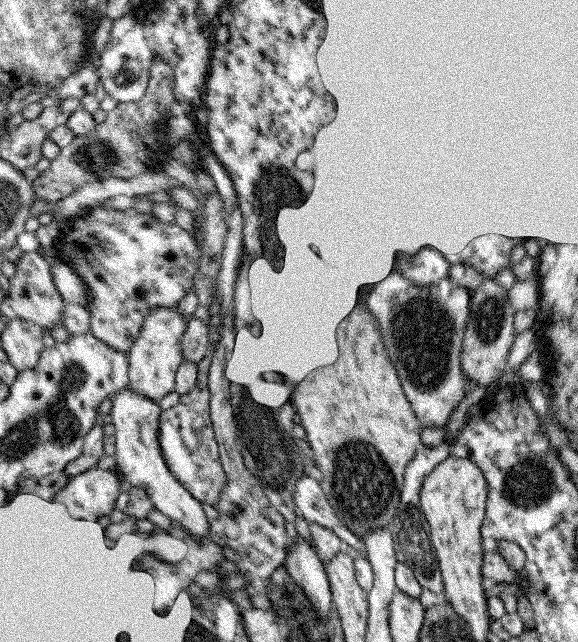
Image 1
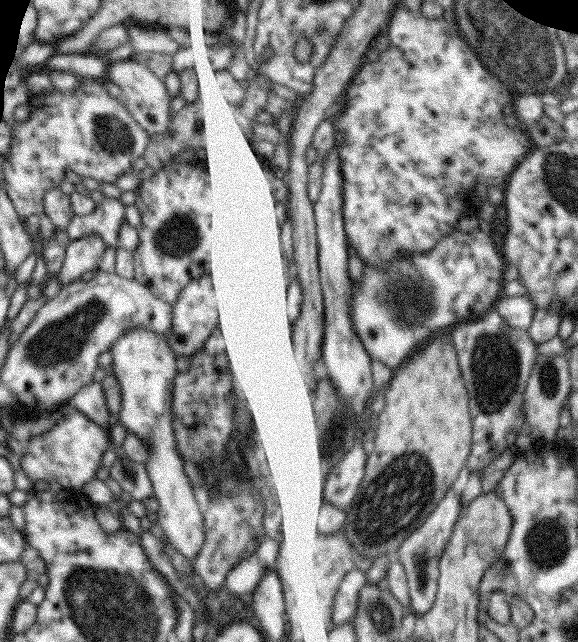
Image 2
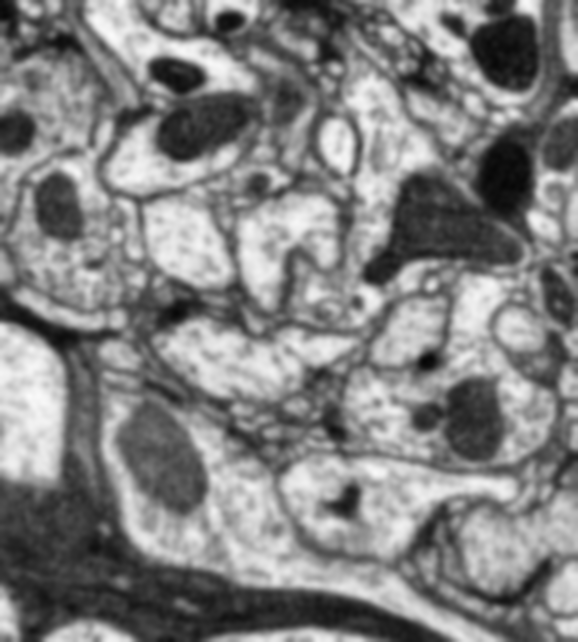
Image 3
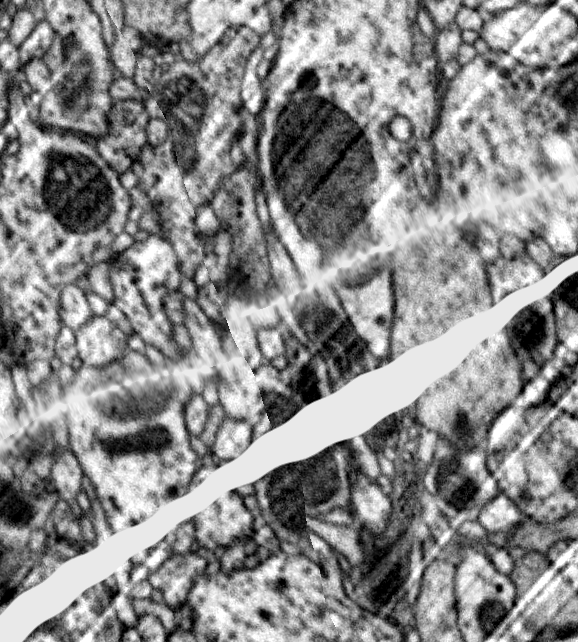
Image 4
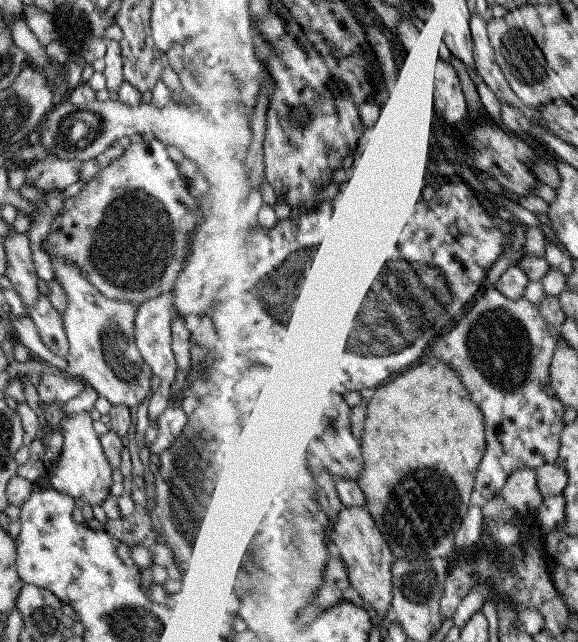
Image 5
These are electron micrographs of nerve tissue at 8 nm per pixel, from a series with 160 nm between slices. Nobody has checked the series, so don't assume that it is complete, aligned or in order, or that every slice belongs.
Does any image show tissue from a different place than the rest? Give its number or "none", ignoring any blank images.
3

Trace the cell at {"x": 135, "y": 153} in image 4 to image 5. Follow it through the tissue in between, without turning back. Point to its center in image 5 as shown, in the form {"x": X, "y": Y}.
{"x": 142, "y": 62}

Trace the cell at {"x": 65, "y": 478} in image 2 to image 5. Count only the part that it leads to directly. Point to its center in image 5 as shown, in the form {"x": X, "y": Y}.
{"x": 81, "y": 471}

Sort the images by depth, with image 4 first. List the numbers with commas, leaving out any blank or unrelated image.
4, 1, 2, 5

